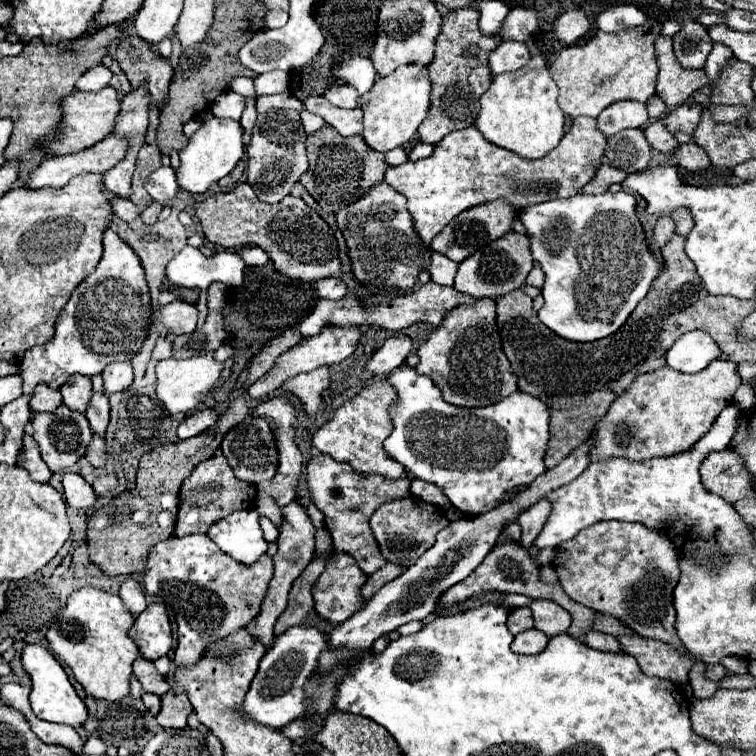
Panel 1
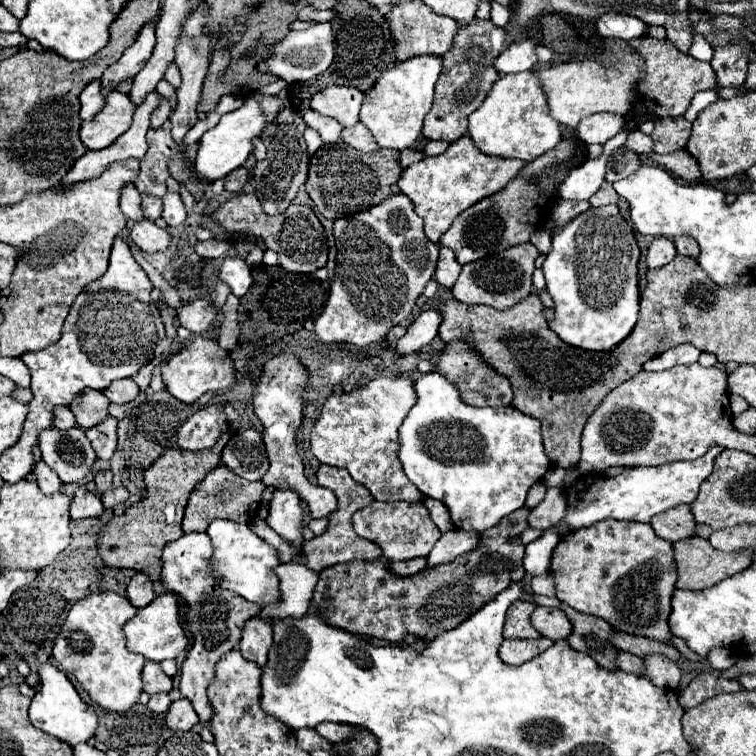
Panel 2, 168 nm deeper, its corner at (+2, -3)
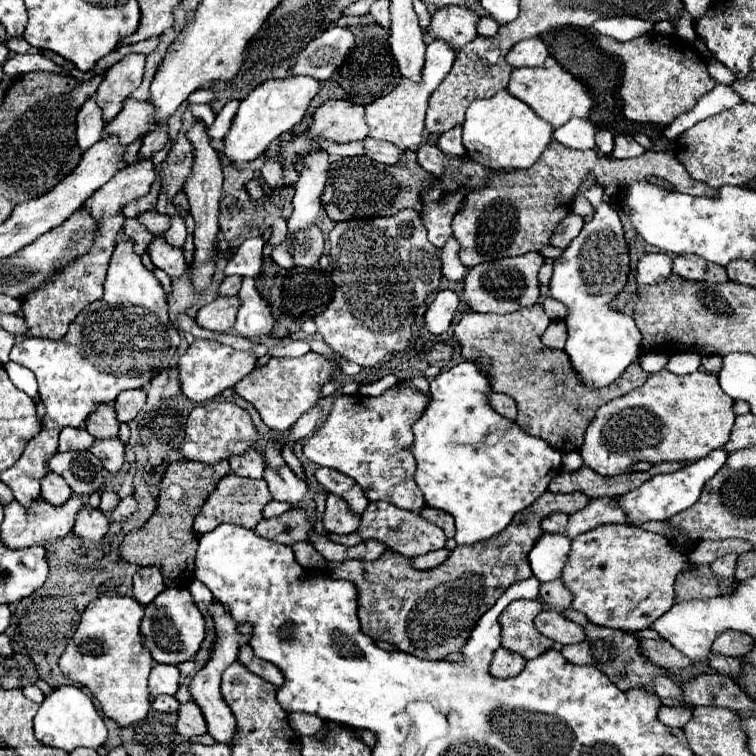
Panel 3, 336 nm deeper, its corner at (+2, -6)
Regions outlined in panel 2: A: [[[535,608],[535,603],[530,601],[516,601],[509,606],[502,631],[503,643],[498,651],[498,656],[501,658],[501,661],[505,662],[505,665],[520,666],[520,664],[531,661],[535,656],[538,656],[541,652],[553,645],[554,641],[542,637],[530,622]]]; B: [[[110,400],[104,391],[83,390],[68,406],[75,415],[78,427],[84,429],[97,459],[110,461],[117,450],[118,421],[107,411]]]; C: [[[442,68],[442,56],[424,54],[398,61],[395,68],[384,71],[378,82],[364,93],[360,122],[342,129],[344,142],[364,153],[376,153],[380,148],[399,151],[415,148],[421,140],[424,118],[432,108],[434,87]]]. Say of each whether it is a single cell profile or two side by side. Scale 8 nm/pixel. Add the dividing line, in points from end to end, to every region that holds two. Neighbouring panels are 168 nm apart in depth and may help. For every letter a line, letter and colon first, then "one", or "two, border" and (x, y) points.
A: two, border (541, 637), (537, 639), (503, 639)
B: two, border (109, 416), (97, 425), (85, 431)
C: two, border (360, 122), (370, 131), (370, 134), (380, 147)

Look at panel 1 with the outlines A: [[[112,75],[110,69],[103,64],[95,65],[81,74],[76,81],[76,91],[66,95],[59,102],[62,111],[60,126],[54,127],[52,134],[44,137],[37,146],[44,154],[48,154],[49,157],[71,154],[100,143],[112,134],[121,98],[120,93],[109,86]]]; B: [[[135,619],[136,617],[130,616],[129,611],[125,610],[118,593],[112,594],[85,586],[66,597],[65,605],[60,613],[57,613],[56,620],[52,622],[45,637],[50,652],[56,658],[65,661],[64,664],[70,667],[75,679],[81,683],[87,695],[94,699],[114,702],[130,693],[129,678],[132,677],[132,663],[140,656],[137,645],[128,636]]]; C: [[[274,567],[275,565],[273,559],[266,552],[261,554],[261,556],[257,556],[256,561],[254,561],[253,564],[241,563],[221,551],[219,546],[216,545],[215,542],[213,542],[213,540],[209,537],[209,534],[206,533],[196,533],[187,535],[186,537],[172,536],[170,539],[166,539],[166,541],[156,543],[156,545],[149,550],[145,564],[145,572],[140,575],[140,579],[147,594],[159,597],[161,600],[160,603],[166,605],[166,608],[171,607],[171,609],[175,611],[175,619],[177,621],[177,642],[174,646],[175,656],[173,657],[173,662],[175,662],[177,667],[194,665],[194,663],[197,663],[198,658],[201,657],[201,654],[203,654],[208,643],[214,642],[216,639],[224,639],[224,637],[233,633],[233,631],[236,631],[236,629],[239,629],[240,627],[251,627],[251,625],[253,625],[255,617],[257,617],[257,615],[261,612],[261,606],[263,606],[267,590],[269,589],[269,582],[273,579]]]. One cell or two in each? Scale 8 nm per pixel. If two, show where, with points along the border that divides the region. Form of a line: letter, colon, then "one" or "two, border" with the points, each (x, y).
A: two, border (108, 86), (96, 91), (76, 90)
B: one
C: one

